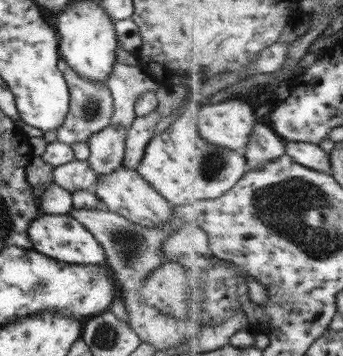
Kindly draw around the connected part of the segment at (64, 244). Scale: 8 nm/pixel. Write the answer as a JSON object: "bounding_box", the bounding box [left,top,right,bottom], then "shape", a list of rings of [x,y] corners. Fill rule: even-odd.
{"bounding_box":[27,214,105,265],"shape":[[[44,214],[30,222],[27,230],[32,248],[40,254],[68,264],[100,265],[105,261],[105,250],[93,234],[72,215]]]}

